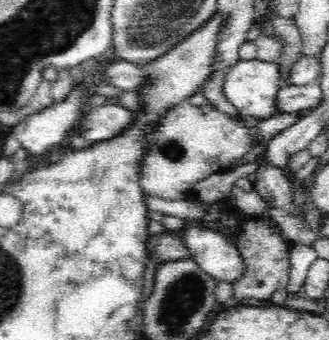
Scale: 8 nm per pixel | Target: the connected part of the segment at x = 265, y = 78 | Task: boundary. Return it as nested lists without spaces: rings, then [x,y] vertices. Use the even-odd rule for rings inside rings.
[[[238,60],[230,65],[223,75],[223,90],[226,99],[235,105],[240,114],[252,116],[260,121],[279,113],[276,96],[281,87],[280,68],[276,62]]]

